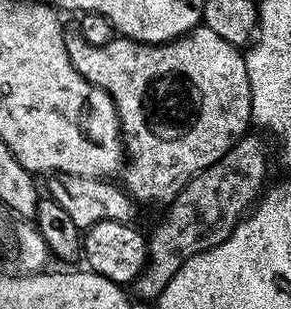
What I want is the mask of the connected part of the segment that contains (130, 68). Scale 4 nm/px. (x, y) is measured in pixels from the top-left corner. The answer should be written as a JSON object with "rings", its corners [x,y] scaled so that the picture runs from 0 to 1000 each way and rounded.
{"rings":[[[234,81],[220,91],[220,129],[227,133],[227,172],[241,172],[241,197],[254,210],[254,223],[268,223],[268,236],[282,236],[282,249],[296,249],[296,262],[309,262],[337,288],[361,294],[392,327],[399,362],[412,382],[419,476],[433,492],[433,524],[419,540],[419,570],[426,566],[419,602],[457,644],[485,660],[588,660],[591,647],[612,638],[612,625],[625,625],[632,602],[667,570],[694,560],[694,547],[722,547],[722,534],[735,534],[735,521],[777,508],[777,495],[790,495],[801,469],[856,434],[859,414],[869,408],[866,304],[859,301],[859,249],[838,194],[842,168],[821,149],[777,133],[766,120],[749,120],[746,107],[735,107],[732,97],[715,94],[708,84],[674,87],[649,100],[643,113],[619,117],[615,126],[588,126],[581,139],[471,139],[460,126],[388,120],[364,146],[309,146],[309,133],[296,133],[296,120],[282,120],[271,84]]]}

